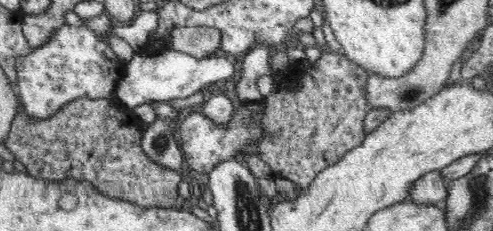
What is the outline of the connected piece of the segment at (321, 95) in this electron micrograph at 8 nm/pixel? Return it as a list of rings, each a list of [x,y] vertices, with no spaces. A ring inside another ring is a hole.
[[[330,49],[322,51],[320,67],[312,69],[308,61],[300,73],[302,75],[298,75],[294,83],[288,83],[284,77],[276,81],[274,95],[260,101],[266,105],[264,115],[258,115],[256,119],[266,133],[266,137],[258,141],[260,159],[266,161],[278,177],[290,179],[298,191],[304,191],[322,171],[362,145],[368,117],[366,83],[370,75],[354,61],[346,63],[342,55],[336,55]]]

